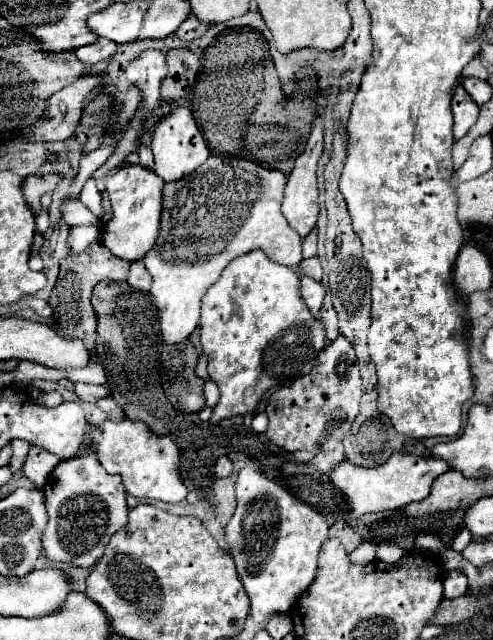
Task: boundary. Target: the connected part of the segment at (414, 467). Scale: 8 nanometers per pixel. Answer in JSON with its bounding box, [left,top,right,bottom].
[330,454,450,520]

